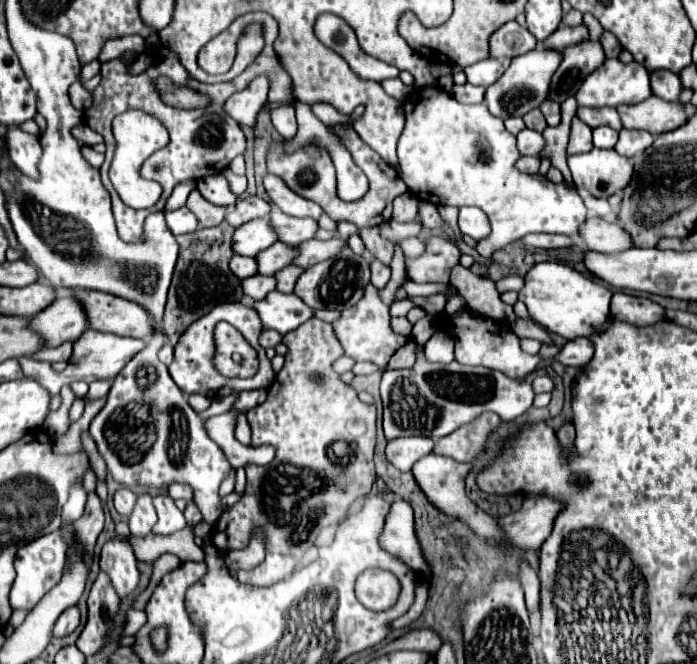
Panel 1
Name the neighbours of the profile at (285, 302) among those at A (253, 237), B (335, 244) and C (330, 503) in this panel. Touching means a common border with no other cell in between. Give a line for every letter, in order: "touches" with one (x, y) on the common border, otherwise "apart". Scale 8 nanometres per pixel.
A: apart
B: apart
C: touches (299, 325)

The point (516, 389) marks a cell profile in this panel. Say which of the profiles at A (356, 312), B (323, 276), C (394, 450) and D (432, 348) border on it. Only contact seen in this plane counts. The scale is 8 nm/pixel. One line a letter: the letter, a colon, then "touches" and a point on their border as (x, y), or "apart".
A: touches (404, 367)
B: apart
C: touches (412, 435)
D: touches (434, 361)

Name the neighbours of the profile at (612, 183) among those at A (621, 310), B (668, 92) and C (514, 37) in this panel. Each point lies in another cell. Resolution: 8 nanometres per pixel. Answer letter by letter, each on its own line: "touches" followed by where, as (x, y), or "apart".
A: apart
B: apart
C: apart

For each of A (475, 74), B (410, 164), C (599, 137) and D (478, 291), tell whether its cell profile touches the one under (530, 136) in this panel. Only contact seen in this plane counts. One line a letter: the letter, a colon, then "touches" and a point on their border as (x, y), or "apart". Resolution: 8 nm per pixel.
A: apart
B: touches (516, 146)
C: apart
D: apart

